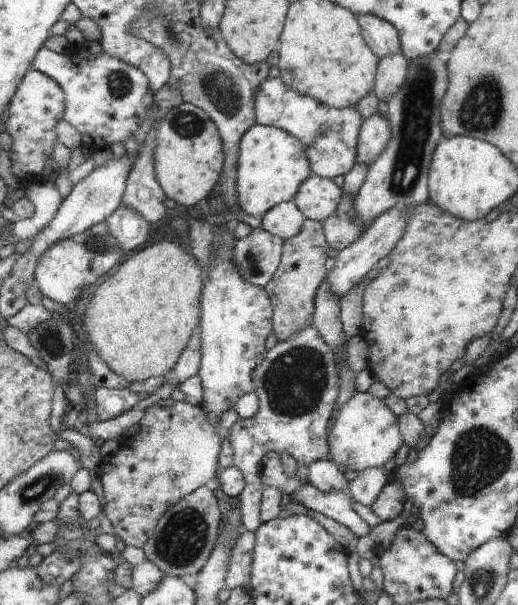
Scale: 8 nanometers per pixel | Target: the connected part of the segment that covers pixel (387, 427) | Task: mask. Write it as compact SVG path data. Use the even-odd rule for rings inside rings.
M359 392L347 404L343 404L331 428L329 450L332 460L344 470L360 472L377 466L385 466L395 458L403 446L399 420L384 400L369 393Z

